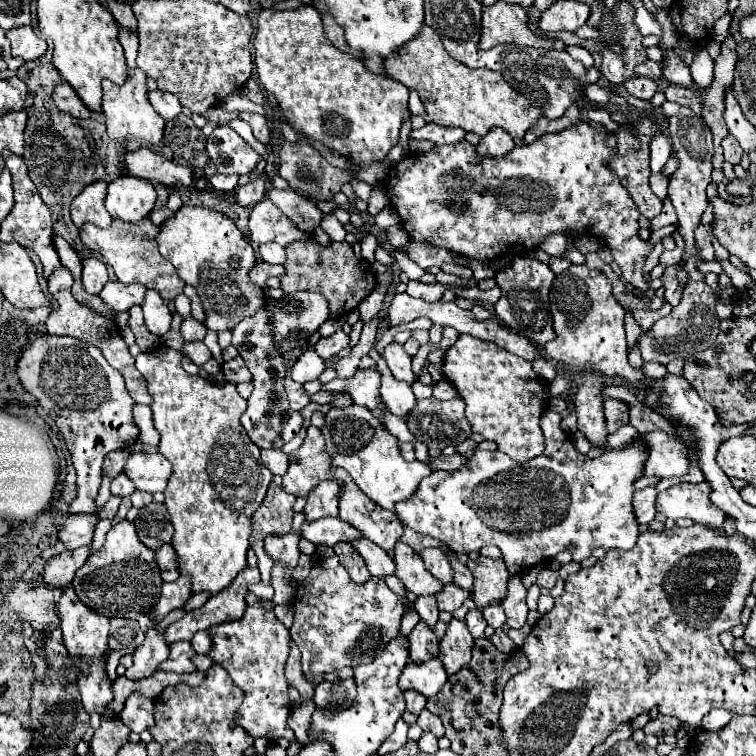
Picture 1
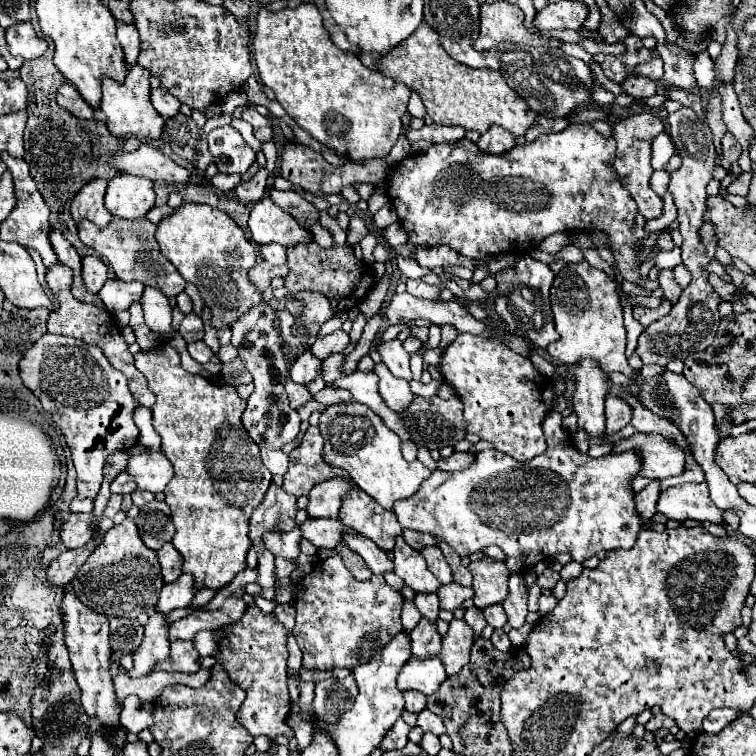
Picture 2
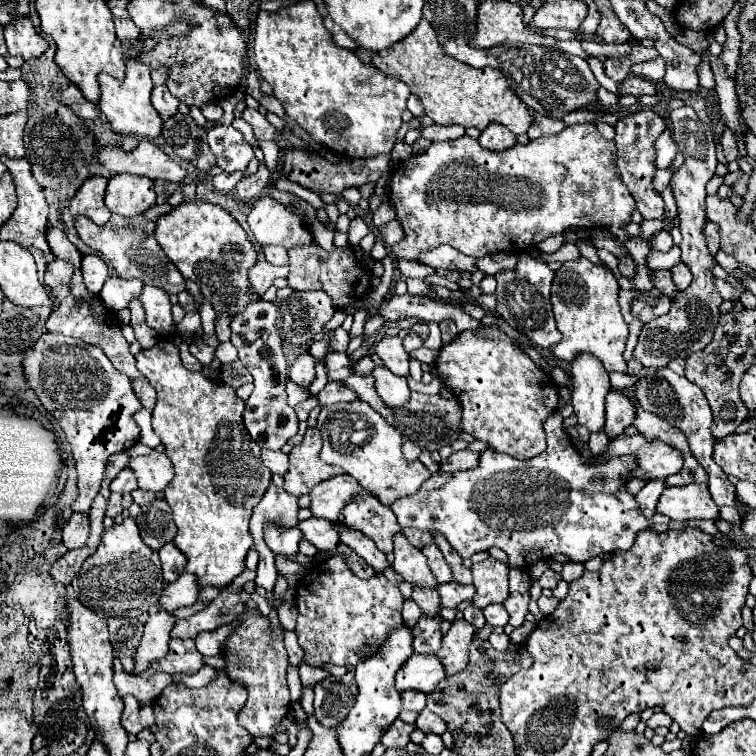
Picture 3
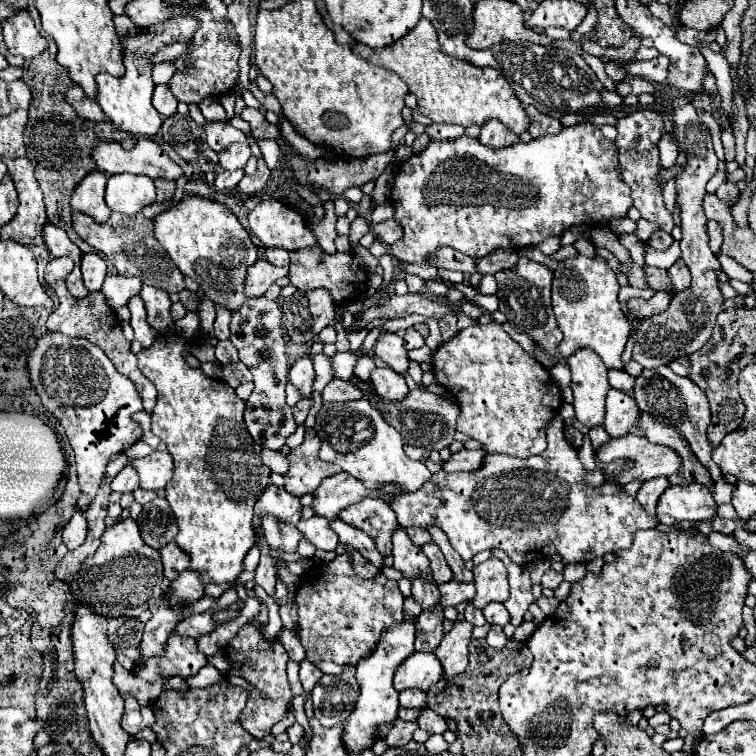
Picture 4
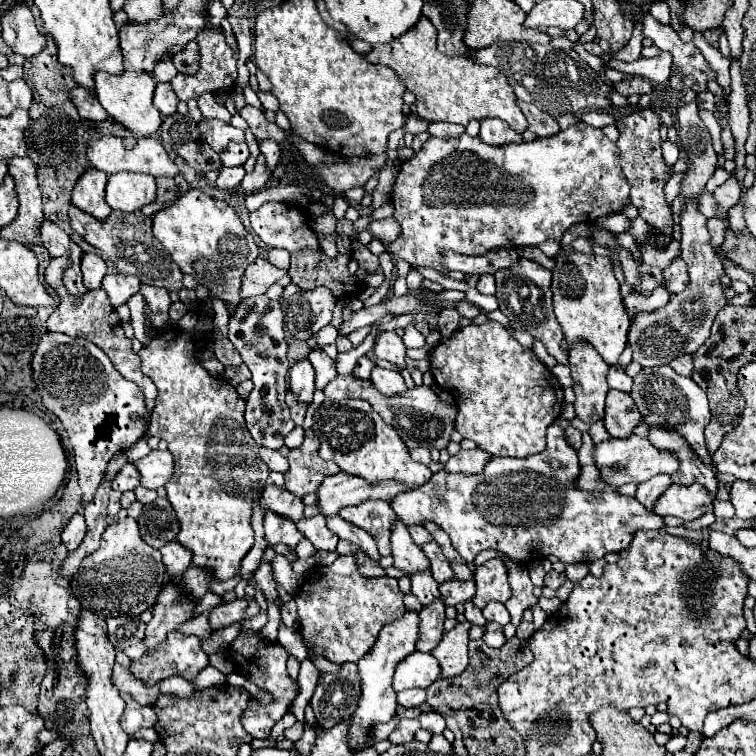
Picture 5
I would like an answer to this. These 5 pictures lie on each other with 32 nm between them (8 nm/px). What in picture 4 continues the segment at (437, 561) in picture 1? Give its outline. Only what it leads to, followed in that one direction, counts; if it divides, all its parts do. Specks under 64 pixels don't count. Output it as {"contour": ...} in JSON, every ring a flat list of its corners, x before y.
{"contour":[[434,542,422,546,422,552,424,552,424,554,428,556,428,560,430,560,430,568,432,568,432,574,434,574,436,584,444,584,444,582,452,580,452,570,450,570,450,566,446,564,446,560,444,560,440,548,438,548]]}

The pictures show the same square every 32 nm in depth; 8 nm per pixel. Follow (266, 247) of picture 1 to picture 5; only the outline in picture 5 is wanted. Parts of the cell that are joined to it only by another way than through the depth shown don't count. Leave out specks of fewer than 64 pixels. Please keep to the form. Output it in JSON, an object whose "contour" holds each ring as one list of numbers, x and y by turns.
{"contour":[[272,248,272,250,266,252,266,258,268,258,270,264,274,264,274,266,278,266,278,268,288,270,288,266,290,266,290,254,288,254,286,250,276,250,276,248]]}

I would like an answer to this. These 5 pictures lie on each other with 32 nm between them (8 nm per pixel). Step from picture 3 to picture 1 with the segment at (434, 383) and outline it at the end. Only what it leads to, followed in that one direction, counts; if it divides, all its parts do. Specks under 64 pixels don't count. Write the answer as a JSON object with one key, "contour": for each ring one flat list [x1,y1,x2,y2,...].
{"contour":[[419,380,413,382,411,385,412,391,417,399,428,399,432,397,434,383,431,385,424,385]]}

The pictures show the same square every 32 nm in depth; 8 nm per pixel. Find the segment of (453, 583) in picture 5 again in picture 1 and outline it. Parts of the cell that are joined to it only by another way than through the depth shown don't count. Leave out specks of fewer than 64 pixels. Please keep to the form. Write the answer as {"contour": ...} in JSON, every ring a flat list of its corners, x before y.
{"contour":[[446,584,444,590,440,594,436,594,436,602,438,602,438,608,440,610,446,610,446,612,454,612,456,608,460,608,464,604,464,600,468,598,470,594,466,590,462,590,460,586,456,584]]}

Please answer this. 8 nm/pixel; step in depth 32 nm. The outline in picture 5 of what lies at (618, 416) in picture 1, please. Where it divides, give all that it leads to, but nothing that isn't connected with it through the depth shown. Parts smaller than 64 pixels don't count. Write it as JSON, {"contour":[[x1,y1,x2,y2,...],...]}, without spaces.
{"contour":[[610,390,606,396,606,416,604,428,612,438,628,438,642,420,642,414,636,410,630,394,620,390]]}

